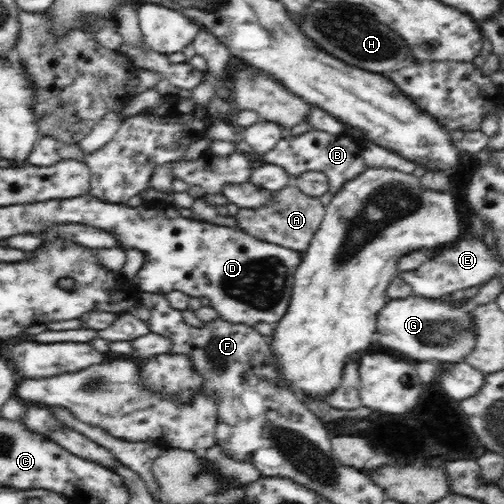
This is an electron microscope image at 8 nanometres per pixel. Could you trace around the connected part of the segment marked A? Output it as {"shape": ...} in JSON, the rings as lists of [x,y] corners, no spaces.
{"shape":[[[285,185],[284,188],[270,192],[270,198],[264,205],[256,208],[239,208],[235,215],[237,228],[246,231],[263,241],[271,241],[272,244],[284,245],[284,248],[298,251],[302,254],[308,248],[310,241],[316,234],[324,218],[326,207],[315,196],[308,196],[296,185]]]}

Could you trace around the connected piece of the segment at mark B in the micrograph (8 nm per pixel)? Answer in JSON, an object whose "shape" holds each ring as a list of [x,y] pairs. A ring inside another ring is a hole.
{"shape":[[[310,130],[298,136],[290,135],[277,140],[276,146],[262,155],[265,163],[281,166],[289,178],[296,178],[304,172],[324,172],[328,177],[329,192],[335,193],[349,178],[355,177],[365,168],[358,140],[347,133],[330,134]]]}

